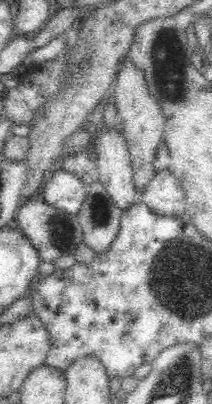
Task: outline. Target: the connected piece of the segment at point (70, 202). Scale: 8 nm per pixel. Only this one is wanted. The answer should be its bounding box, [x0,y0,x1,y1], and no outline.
[40,169,88,215]

